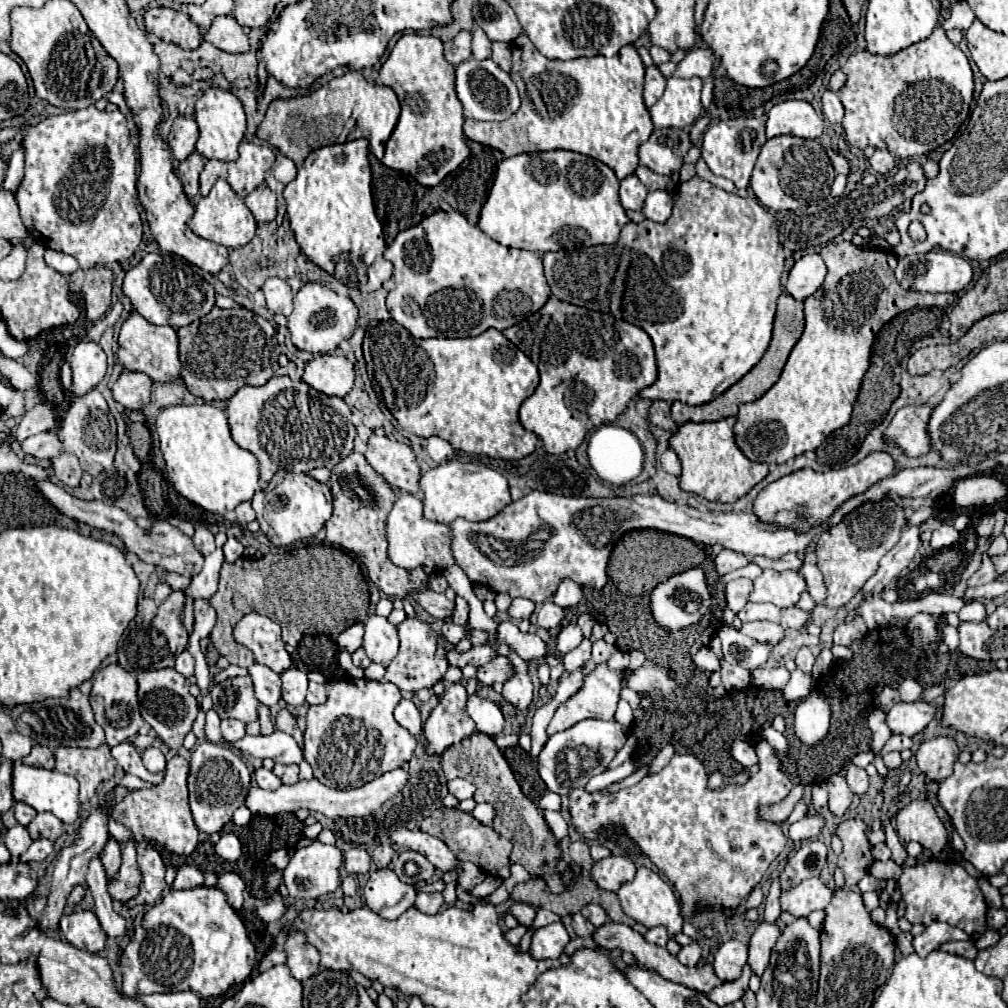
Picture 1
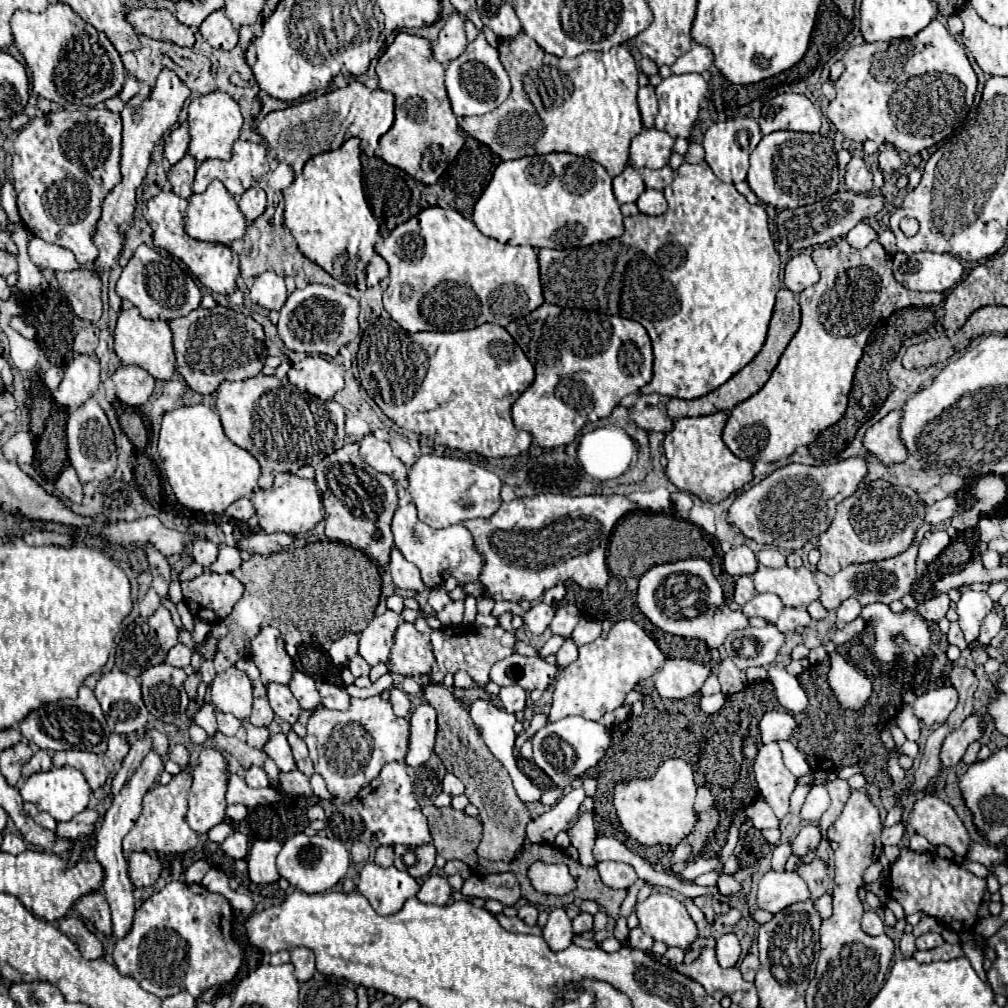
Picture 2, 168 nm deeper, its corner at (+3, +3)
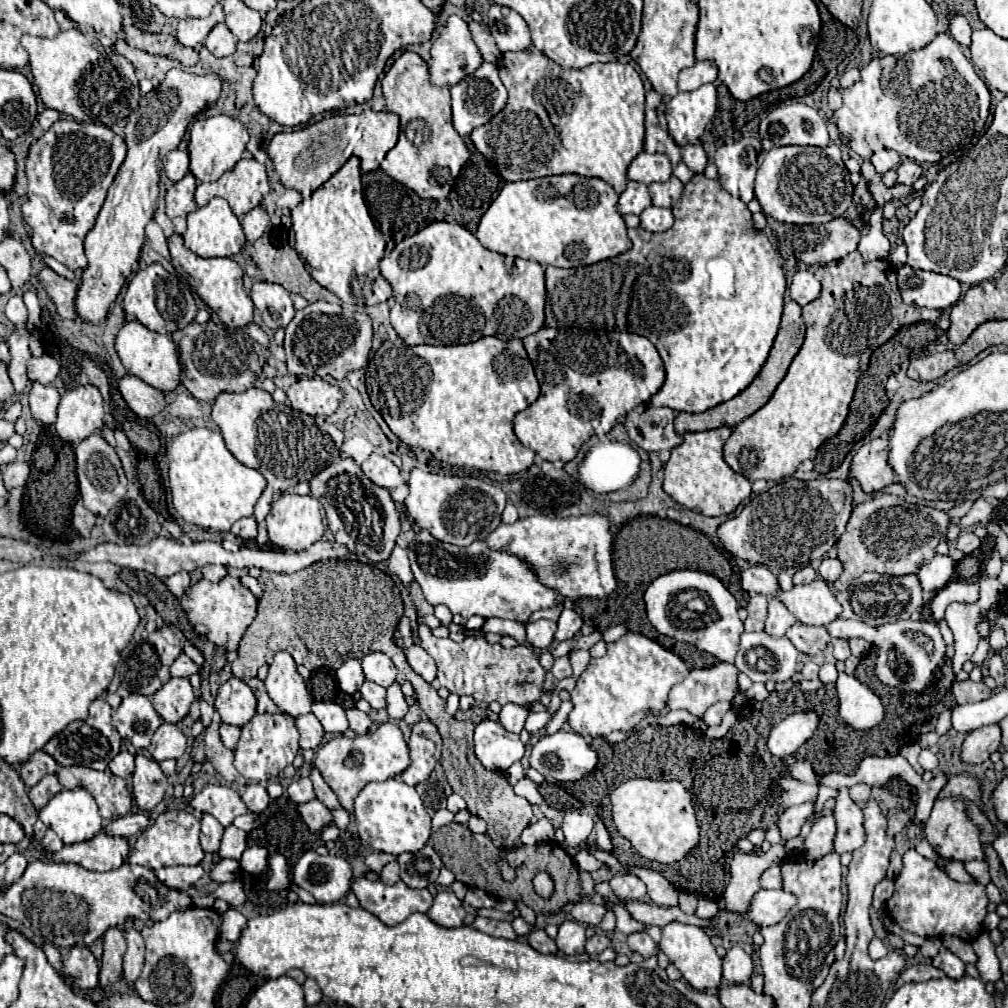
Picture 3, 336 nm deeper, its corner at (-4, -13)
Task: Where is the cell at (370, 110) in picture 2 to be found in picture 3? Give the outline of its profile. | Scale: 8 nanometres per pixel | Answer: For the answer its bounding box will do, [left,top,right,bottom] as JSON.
[268,110,400,199]

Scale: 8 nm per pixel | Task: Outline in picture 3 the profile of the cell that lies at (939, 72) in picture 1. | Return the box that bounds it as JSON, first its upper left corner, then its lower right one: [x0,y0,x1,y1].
[832,32,990,164]

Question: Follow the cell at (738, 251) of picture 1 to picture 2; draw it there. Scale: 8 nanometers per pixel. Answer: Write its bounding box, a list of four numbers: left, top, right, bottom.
[539,160,780,398]

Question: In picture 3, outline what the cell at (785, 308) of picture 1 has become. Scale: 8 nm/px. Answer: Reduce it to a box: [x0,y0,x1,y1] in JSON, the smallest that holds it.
[674,302,804,434]

